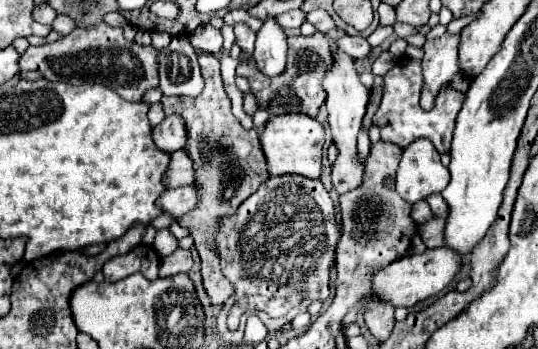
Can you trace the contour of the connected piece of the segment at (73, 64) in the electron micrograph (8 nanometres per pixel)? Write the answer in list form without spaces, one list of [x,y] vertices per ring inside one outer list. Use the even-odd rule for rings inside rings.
[[[101,23],[89,29],[77,27],[73,33],[55,43],[45,43],[39,47],[31,45],[19,57],[19,71],[35,69],[41,71],[49,81],[63,81],[71,85],[101,83],[127,101],[139,101],[147,89],[159,85],[157,53],[159,49],[155,49],[153,45],[143,47],[133,43],[129,47],[129,41],[123,37],[123,31],[119,27]]]

